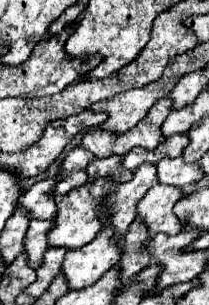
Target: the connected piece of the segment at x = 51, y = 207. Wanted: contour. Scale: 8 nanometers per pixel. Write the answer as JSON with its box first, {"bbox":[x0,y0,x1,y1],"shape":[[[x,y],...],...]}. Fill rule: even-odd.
{"bbox":[19,180,55,220],"shape":[[[41,180],[33,184],[29,190],[25,190],[19,196],[19,206],[29,212],[29,218],[37,220],[53,220],[55,218],[55,198],[51,198],[51,186],[53,180]]]}

